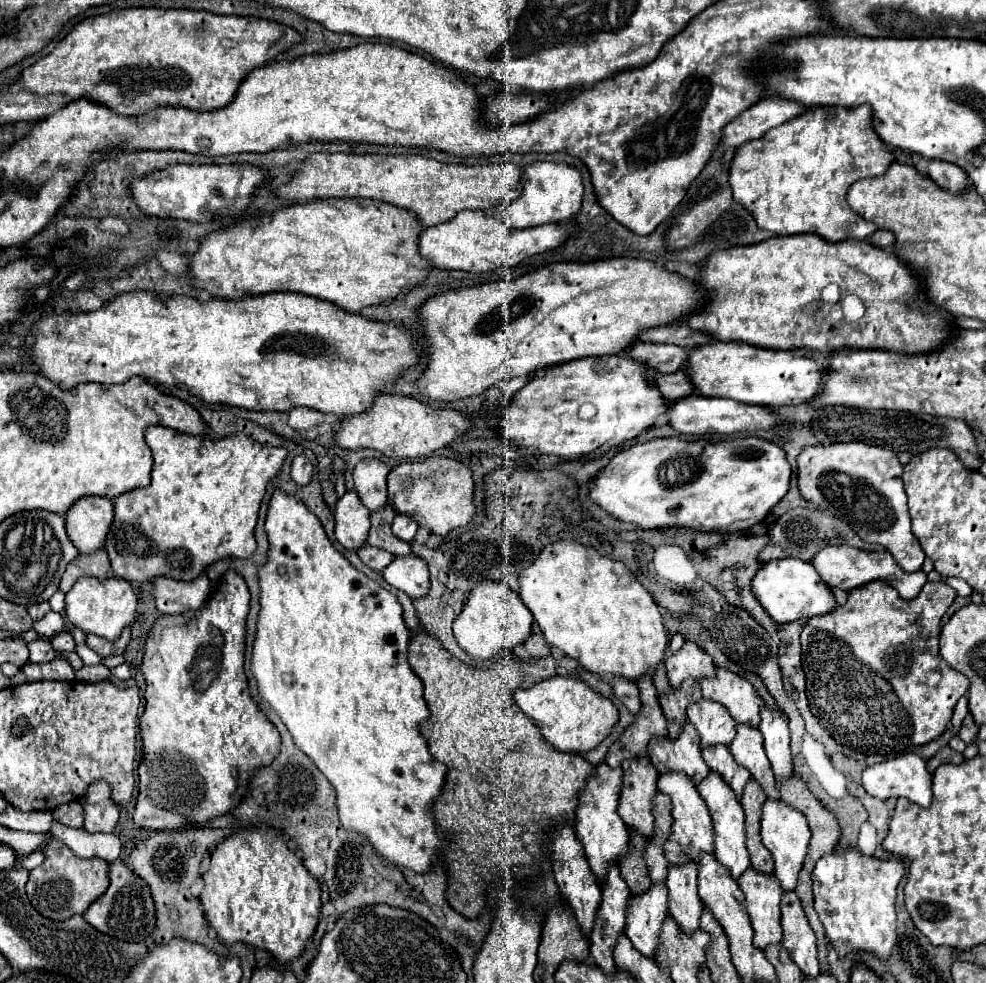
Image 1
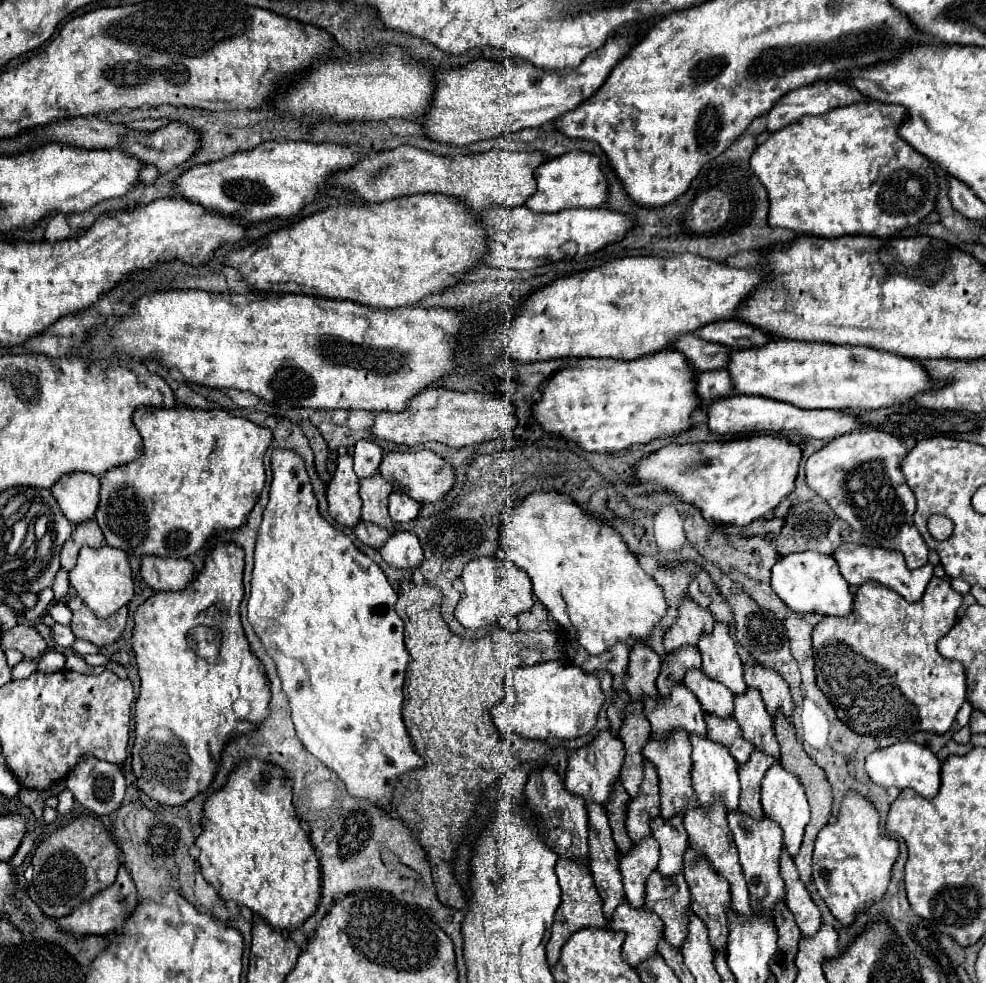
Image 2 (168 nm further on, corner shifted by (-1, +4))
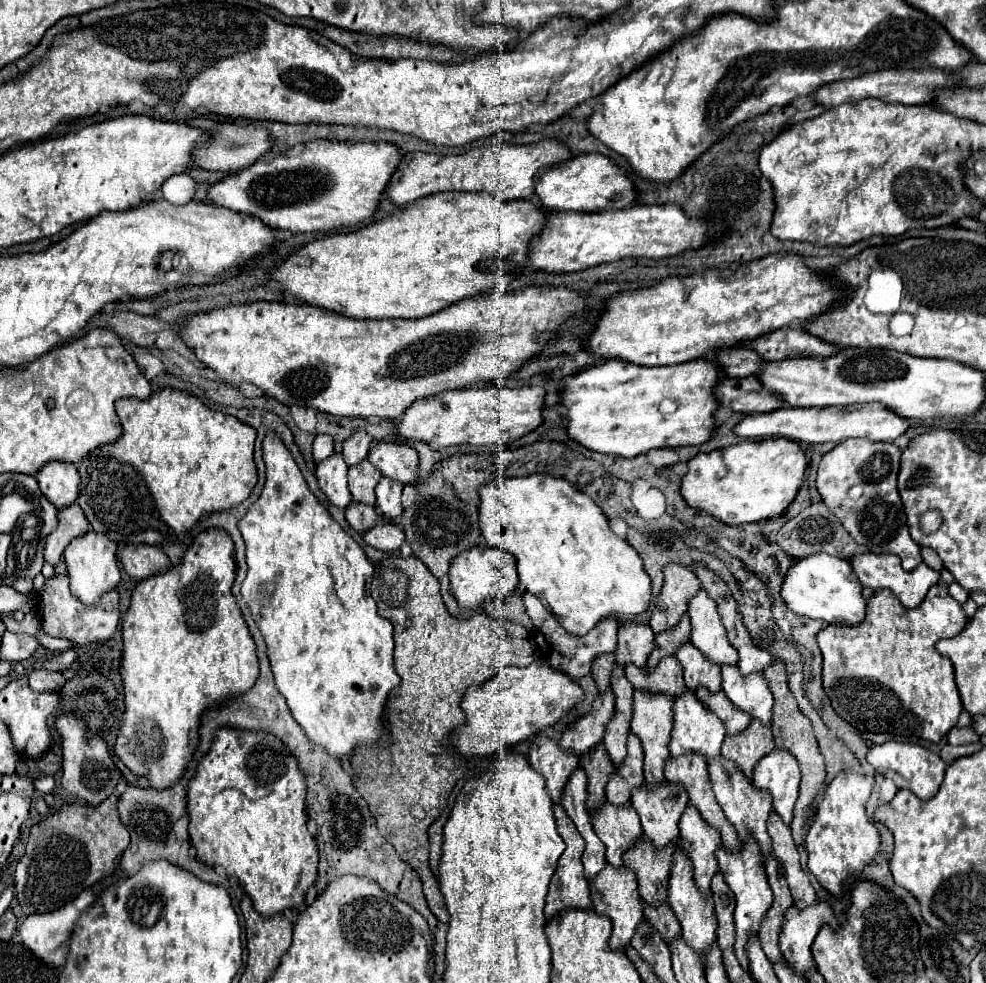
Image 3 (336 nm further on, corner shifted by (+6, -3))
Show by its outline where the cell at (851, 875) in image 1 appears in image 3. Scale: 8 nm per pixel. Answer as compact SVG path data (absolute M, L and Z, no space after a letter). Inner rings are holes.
M853 771L837 775L827 787L805 839L809 871L815 875L819 885L837 899L843 895L845 879L859 879L867 871L869 863L873 863L881 847L881 835L865 815L865 803L871 791L873 777L869 775Z

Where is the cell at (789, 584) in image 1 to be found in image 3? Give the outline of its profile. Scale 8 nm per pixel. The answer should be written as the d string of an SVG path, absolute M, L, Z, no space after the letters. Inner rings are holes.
M811 555L805 559L795 559L783 579L781 599L795 615L819 619L823 623L857 625L865 617L865 599L861 597L861 583L857 583L857 577L853 575L845 559L831 555Z

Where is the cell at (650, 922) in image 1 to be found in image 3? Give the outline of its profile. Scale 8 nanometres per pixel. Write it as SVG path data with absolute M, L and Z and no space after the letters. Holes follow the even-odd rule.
M605 803L605 809L601 809L597 817L593 817L593 825L599 833L599 839L607 847L607 861L613 867L623 867L623 855L633 849L643 837L643 829L635 809L631 805L629 809L613 809L613 805Z

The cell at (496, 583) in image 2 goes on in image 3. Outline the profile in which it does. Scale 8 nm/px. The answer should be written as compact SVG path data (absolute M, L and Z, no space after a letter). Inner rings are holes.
M473 547L473 549L457 555L449 569L449 581L451 581L451 591L453 591L461 611L477 609L487 599L511 597L517 593L517 587L519 587L519 575L517 575L517 565L513 561L513 555L501 553L499 549L489 549L489 547L485 547L485 549Z

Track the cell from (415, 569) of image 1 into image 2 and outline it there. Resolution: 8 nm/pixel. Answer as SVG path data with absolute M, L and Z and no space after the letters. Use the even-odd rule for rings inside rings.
M394 532L380 548L382 558L394 568L414 568L422 562L422 548L412 532Z

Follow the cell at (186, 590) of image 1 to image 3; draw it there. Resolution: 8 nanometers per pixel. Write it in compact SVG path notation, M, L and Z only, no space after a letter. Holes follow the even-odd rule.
M127 545L121 551L121 563L125 573L135 581L143 581L155 573L165 573L171 569L171 561L163 549L151 545Z

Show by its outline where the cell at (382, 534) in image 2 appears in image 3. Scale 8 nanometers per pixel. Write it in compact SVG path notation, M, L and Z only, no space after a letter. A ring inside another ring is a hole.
M349 505L349 509L345 509L345 517L347 523L359 533L363 535L365 531L373 529L377 525L377 511L375 507L369 509L369 505Z

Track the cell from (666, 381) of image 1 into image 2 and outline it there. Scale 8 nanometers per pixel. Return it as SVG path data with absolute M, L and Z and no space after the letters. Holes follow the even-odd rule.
M728 370L700 372L696 376L696 390L700 400L704 400L704 404L732 394L732 382L728 382Z

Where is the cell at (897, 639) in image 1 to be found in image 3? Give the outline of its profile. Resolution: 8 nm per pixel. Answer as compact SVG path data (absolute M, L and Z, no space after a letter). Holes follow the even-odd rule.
M933 585L923 603L915 609L903 607L887 589L875 591L867 601L865 621L853 627L827 625L817 633L817 645L823 655L823 689L835 713L859 731L889 733L895 737L921 737L939 743L951 727L955 727L963 711L955 685L953 665L935 651L935 643L943 637L955 637L967 623L961 605L947 593L945 585Z

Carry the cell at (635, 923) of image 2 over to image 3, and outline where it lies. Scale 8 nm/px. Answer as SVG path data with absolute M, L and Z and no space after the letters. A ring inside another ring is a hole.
M607 865L597 879L591 883L591 893L593 893L593 909L601 917L609 917L613 923L613 933L609 939L609 947L613 951L625 951L627 945L631 943L641 919L643 919L643 903L641 903L641 893L637 889L637 879L633 877L633 871L621 867L615 869L613 865Z

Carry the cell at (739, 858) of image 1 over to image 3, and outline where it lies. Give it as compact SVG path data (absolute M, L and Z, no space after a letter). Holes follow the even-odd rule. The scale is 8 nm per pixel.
M685 691L685 695L681 695L681 699L675 699L673 713L675 713L675 727L673 727L671 745L669 745L673 759L677 759L685 753L695 753L695 755L703 757L707 763L711 763L713 759L721 757L725 729L721 729L721 721L717 721L717 717L713 717L713 713L709 713L709 709L701 709L701 705L697 705L695 693Z

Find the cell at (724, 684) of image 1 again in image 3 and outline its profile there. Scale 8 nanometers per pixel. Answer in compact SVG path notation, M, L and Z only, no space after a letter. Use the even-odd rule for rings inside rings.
M703 589L691 599L687 613L693 627L691 641L703 653L703 657L719 667L737 665L737 651L725 637L725 627L717 613L717 605L713 605Z

